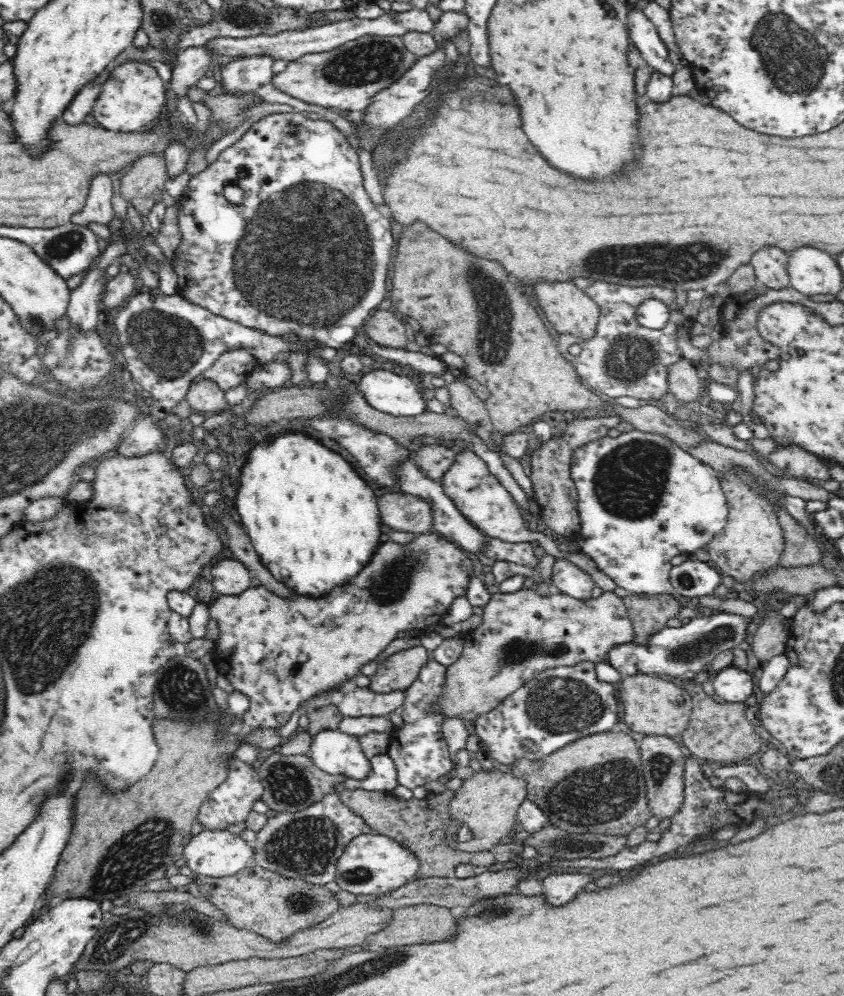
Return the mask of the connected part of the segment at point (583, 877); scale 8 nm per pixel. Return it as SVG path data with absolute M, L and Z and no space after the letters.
M564 871L557 875L547 876L542 882L542 893L544 896L550 896L554 904L566 904L574 892L580 892L586 882L594 878L594 873L576 873L576 871Z

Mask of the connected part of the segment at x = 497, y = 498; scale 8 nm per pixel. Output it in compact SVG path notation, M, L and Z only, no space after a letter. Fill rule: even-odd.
M468 446L460 448L456 452L456 458L449 471L440 479L444 492L454 501L459 512L474 528L478 528L492 539L502 540L508 544L518 544L522 542L537 542L548 555L556 559L567 559L576 564L583 572L592 578L594 586L600 588L603 592L613 592L617 587L615 582L606 576L596 563L585 553L573 555L558 550L558 540L547 537L545 534L535 529L527 529L525 521L520 513L520 508L514 500L510 491L496 478L496 475L490 472L488 465Z

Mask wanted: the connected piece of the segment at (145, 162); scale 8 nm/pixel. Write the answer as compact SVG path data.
M146 155L139 158L122 180L122 198L132 204L140 217L148 217L152 208L162 202L162 192L168 180L165 157Z

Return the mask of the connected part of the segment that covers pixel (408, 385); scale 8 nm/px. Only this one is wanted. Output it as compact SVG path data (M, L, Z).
M370 370L356 379L356 392L376 410L396 417L421 415L426 408L422 400L422 388L416 381L412 381L409 373L399 375L390 370Z

